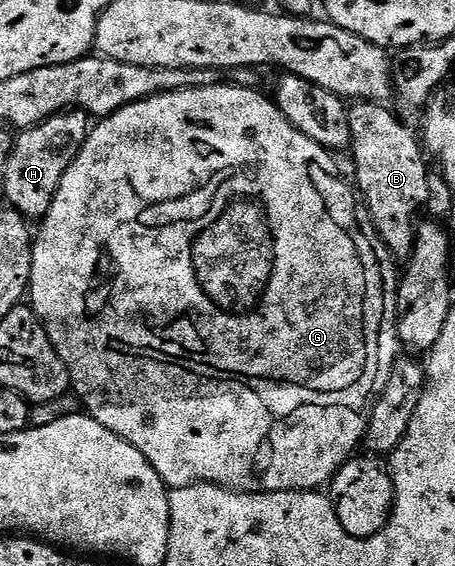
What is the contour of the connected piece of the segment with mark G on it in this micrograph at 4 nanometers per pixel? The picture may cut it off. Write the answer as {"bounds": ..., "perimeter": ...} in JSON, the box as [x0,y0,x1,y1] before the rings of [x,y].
{"bounds":[30,82,398,492],"perimeter":[[[217,82],[217,83],[214,83],[214,84],[211,84],[211,85],[210,85],[210,86],[206,86],[206,87],[205,87],[205,88],[183,88],[183,89],[182,89],[182,91],[181,91],[181,92],[163,92],[163,93],[162,93],[162,95],[161,95],[161,96],[151,96],[151,97],[150,97],[150,98],[149,98],[149,100],[140,100],[140,101],[138,101],[138,102],[137,102],[137,104],[131,104],[131,105],[130,105],[130,106],[126,106],[126,107],[125,107],[125,108],[123,108],[123,109],[122,109],[122,110],[118,110],[118,111],[117,111],[117,112],[116,112],[116,113],[115,113],[115,114],[114,114],[114,115],[113,115],[113,116],[106,116],[106,117],[103,117],[103,119],[101,119],[101,120],[100,120],[100,121],[99,121],[99,123],[97,123],[97,124],[100,124],[100,125],[98,125],[98,126],[97,126],[97,128],[96,128],[96,125],[95,125],[95,127],[93,127],[93,128],[92,128],[92,129],[91,129],[91,131],[89,131],[89,133],[88,133],[88,140],[87,140],[87,141],[86,141],[86,143],[84,143],[84,145],[83,145],[83,146],[82,146],[82,150],[81,150],[81,151],[80,151],[80,153],[79,153],[79,154],[78,154],[78,158],[74,158],[74,162],[73,162],[73,163],[72,163],[72,165],[71,165],[71,166],[70,166],[70,170],[66,170],[66,174],[65,174],[65,175],[64,175],[64,177],[63,177],[63,178],[62,178],[62,182],[61,182],[61,183],[60,183],[60,185],[59,185],[59,186],[58,186],[58,194],[57,194],[57,195],[56,195],[56,197],[55,197],[55,198],[54,198],[54,202],[53,202],[53,203],[52,203],[52,205],[51,205],[51,206],[50,206],[50,210],[49,210],[49,211],[48,211],[48,213],[47,213],[47,214],[46,214],[46,215],[44,215],[44,217],[42,217],[42,219],[41,219],[41,220],[40,220],[40,221],[39,221],[39,224],[38,224],[38,231],[37,231],[37,232],[36,232],[36,233],[35,233],[35,236],[34,236],[34,243],[33,243],[33,245],[32,245],[32,283],[31,283],[31,285],[30,285],[30,300],[31,300],[31,296],[32,296],[32,301],[30,301],[30,307],[31,307],[31,309],[32,309],[32,311],[33,311],[33,312],[35,312],[35,314],[36,314],[36,316],[37,316],[37,317],[38,317],[38,318],[39,318],[39,319],[40,319],[40,323],[41,323],[41,324],[43,324],[43,325],[44,325],[44,328],[45,328],[45,329],[46,329],[46,331],[47,331],[47,332],[48,332],[48,337],[49,337],[49,338],[50,338],[50,342],[51,342],[51,343],[52,343],[52,345],[54,345],[54,346],[55,346],[55,348],[56,348],[56,353],[58,353],[58,354],[59,354],[59,356],[60,356],[60,357],[61,357],[61,358],[62,358],[62,362],[63,362],[63,363],[64,363],[64,364],[65,364],[65,366],[66,366],[66,367],[67,367],[67,368],[68,368],[68,374],[69,374],[69,377],[70,377],[70,388],[71,388],[71,391],[72,391],[72,392],[73,392],[73,393],[75,393],[75,394],[76,394],[76,395],[77,395],[77,396],[79,396],[79,397],[80,397],[80,403],[81,403],[81,405],[83,405],[83,407],[84,407],[84,408],[85,408],[85,409],[86,409],[86,412],[87,412],[87,415],[90,415],[90,416],[93,416],[93,418],[95,418],[95,419],[96,419],[96,421],[98,421],[98,423],[99,423],[99,424],[101,424],[101,425],[102,425],[102,426],[106,426],[106,430],[110,430],[110,431],[111,431],[111,432],[113,432],[113,433],[114,433],[114,434],[118,434],[118,438],[122,438],[122,439],[123,439],[123,440],[125,440],[125,441],[126,441],[126,442],[130,442],[130,443],[131,443],[131,444],[132,444],[132,445],[133,445],[133,446],[135,446],[135,448],[136,448],[136,449],[138,449],[138,451],[139,451],[139,452],[141,452],[141,453],[142,453],[142,454],[143,454],[143,455],[144,455],[144,457],[146,457],[146,458],[147,458],[147,460],[148,460],[148,461],[150,461],[150,463],[152,463],[152,465],[153,465],[153,466],[154,466],[154,470],[158,470],[158,474],[159,474],[159,475],[160,475],[160,476],[161,476],[161,477],[162,477],[162,479],[163,479],[163,480],[164,480],[164,483],[165,483],[165,484],[167,484],[167,485],[168,485],[168,487],[169,487],[169,489],[174,489],[174,488],[185,488],[185,487],[186,487],[186,486],[190,486],[190,485],[191,485],[191,484],[219,484],[219,485],[220,485],[220,487],[221,487],[221,488],[230,488],[230,489],[233,489],[233,490],[235,490],[235,491],[238,491],[238,492],[294,492],[294,491],[297,491],[297,492],[306,492],[306,491],[309,491],[309,490],[320,490],[320,489],[323,489],[323,488],[324,488],[324,487],[325,487],[325,485],[327,485],[327,484],[328,484],[328,483],[329,483],[329,481],[331,481],[331,479],[332,479],[332,477],[333,477],[333,476],[335,476],[335,475],[336,475],[336,471],[337,471],[337,470],[339,470],[339,469],[340,469],[340,468],[341,468],[341,466],[343,466],[343,464],[344,464],[344,463],[346,463],[346,462],[347,462],[347,460],[349,460],[349,458],[350,458],[350,457],[351,457],[351,456],[352,456],[352,455],[353,455],[353,453],[355,453],[355,452],[356,452],[356,451],[357,451],[357,449],[356,449],[356,450],[355,450],[355,448],[356,448],[356,447],[358,447],[358,446],[359,446],[359,444],[360,444],[360,447],[361,447],[361,444],[362,444],[362,441],[363,441],[363,440],[364,440],[364,439],[365,439],[365,437],[367,437],[367,434],[368,434],[368,423],[369,423],[369,422],[370,422],[370,418],[371,418],[371,417],[372,417],[372,411],[373,411],[373,410],[374,410],[374,406],[375,406],[375,405],[376,405],[376,401],[377,401],[377,400],[379,400],[379,398],[380,398],[380,396],[381,396],[381,395],[382,395],[382,393],[384,393],[384,391],[385,391],[385,390],[386,390],[386,382],[390,382],[390,374],[391,374],[391,373],[392,373],[392,365],[393,365],[393,364],[395,364],[395,363],[396,363],[396,361],[397,361],[397,359],[398,359],[398,351],[397,351],[397,352],[396,352],[396,348],[397,348],[397,349],[398,349],[398,337],[397,337],[397,335],[396,335],[396,322],[395,322],[395,319],[393,319],[393,317],[392,317],[392,316],[391,316],[391,315],[390,315],[390,296],[389,296],[389,300],[388,300],[388,292],[387,292],[387,290],[386,290],[386,289],[384,289],[384,272],[383,272],[383,270],[382,270],[382,269],[380,269],[380,260],[379,260],[379,258],[378,258],[378,257],[376,257],[376,248],[377,248],[377,245],[376,245],[376,244],[375,244],[375,243],[373,243],[373,244],[374,244],[374,245],[372,245],[372,244],[371,244],[371,242],[370,242],[370,241],[368,241],[368,236],[367,236],[367,234],[366,234],[366,233],[364,233],[364,228],[363,228],[363,226],[362,226],[362,225],[360,225],[360,216],[359,216],[359,214],[358,214],[358,213],[356,213],[356,204],[357,204],[357,208],[358,208],[358,192],[357,192],[357,189],[356,189],[356,188],[355,188],[355,187],[353,187],[353,185],[352,185],[352,184],[351,184],[351,183],[349,183],[349,181],[348,181],[348,184],[349,184],[349,185],[348,185],[348,184],[347,184],[347,182],[346,182],[346,181],[344,181],[344,180],[343,180],[343,178],[342,178],[342,177],[340,177],[340,176],[339,176],[339,174],[338,174],[338,173],[336,173],[336,164],[335,164],[335,162],[334,162],[334,161],[332,161],[332,160],[335,160],[335,159],[334,159],[334,156],[333,156],[333,153],[331,153],[331,152],[329,152],[329,151],[328,151],[328,149],[326,149],[326,148],[323,148],[323,147],[322,147],[322,145],[321,145],[321,144],[319,144],[319,143],[318,143],[318,142],[314,142],[314,141],[313,141],[313,140],[311,140],[311,139],[310,139],[310,138],[306,138],[306,134],[302,134],[302,133],[301,133],[301,132],[299,132],[299,131],[298,131],[298,129],[297,129],[297,128],[295,128],[295,126],[293,126],[293,125],[292,125],[292,124],[291,124],[291,122],[289,122],[289,120],[288,120],[288,119],[287,119],[287,118],[286,118],[286,117],[284,117],[284,115],[282,115],[282,114],[281,114],[281,113],[280,113],[280,109],[279,109],[279,108],[277,108],[277,107],[276,107],[276,105],[275,105],[275,103],[273,103],[273,101],[272,101],[272,100],[271,100],[271,99],[269,99],[269,97],[268,97],[268,100],[267,100],[267,98],[266,98],[266,97],[264,97],[264,96],[263,96],[263,94],[262,94],[262,93],[260,93],[260,90],[257,90],[257,89],[256,89],[256,88],[242,88],[242,87],[239,87],[239,86],[237,86],[237,85],[235,85],[235,84],[233,84],[233,83],[231,83],[231,82],[225,82],[225,84],[223,84],[223,82]]]}

